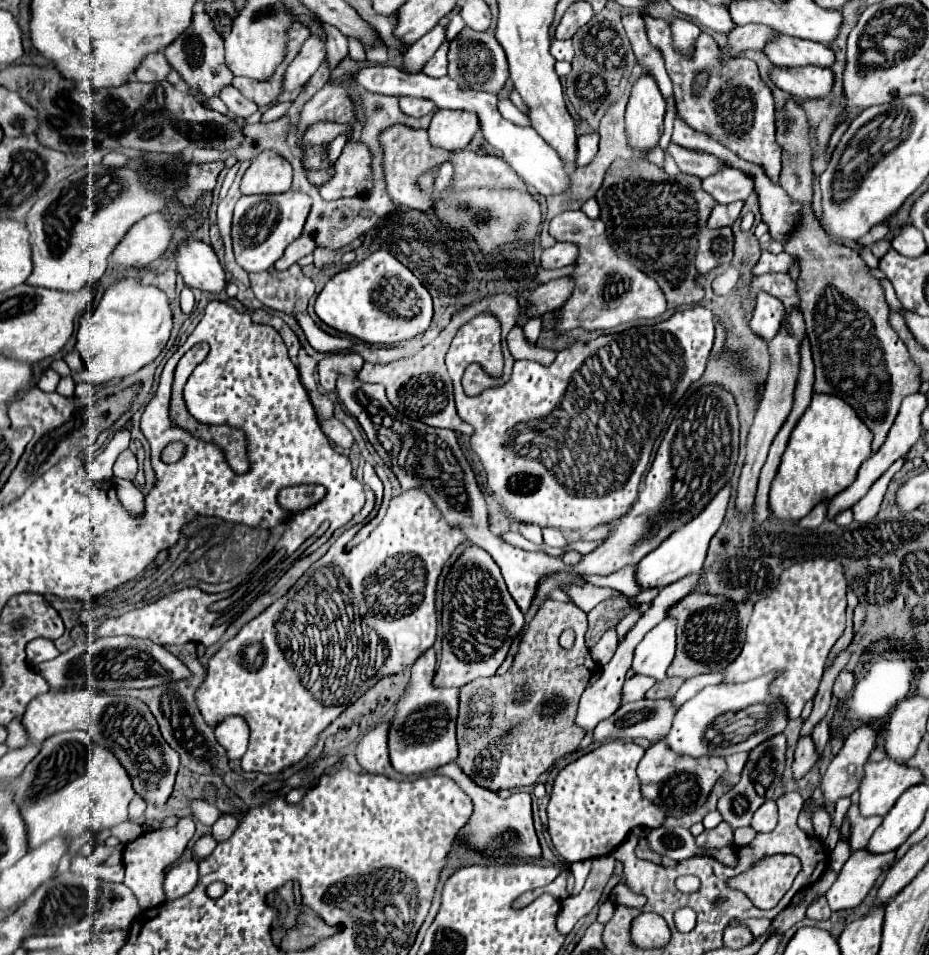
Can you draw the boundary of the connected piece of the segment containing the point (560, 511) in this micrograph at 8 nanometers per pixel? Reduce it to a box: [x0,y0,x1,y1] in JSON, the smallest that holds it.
[445,304,715,532]

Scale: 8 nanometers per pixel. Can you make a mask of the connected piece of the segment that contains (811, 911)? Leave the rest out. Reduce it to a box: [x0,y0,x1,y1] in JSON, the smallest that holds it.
[807,898,831,920]

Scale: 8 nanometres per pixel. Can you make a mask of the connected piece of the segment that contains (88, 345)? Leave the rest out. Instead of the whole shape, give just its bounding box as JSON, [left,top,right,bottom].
[77,276,173,384]

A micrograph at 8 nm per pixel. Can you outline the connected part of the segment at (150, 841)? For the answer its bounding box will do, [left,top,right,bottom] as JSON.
[123,818,195,911]

